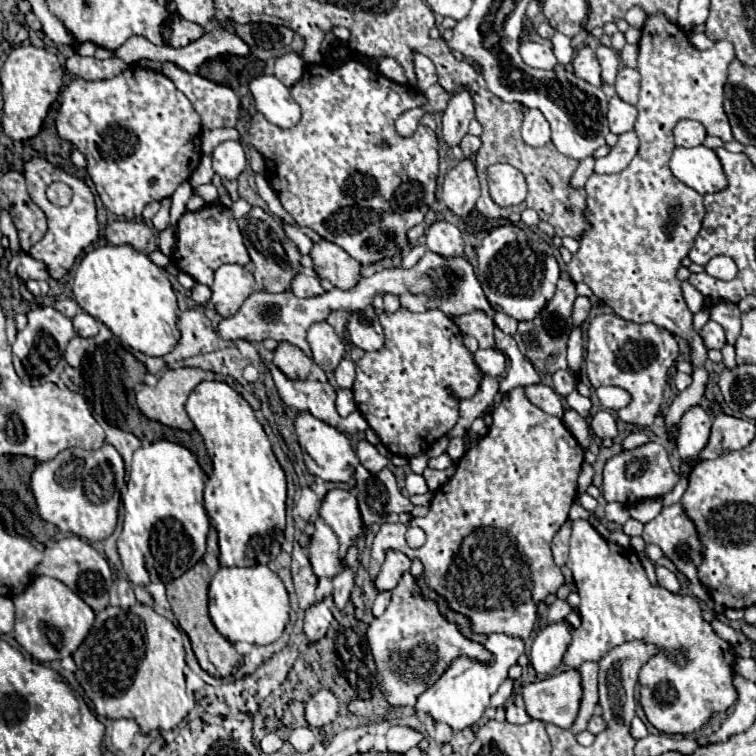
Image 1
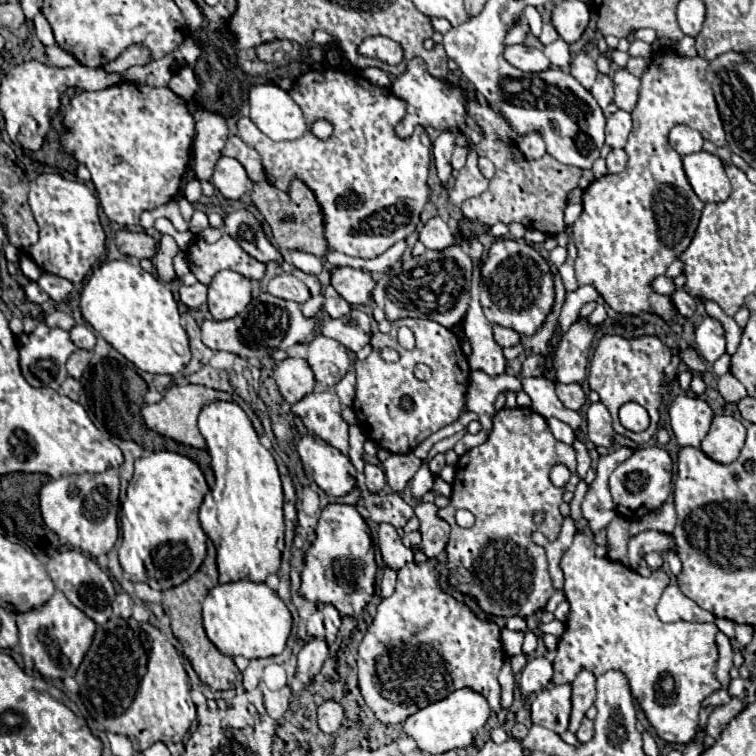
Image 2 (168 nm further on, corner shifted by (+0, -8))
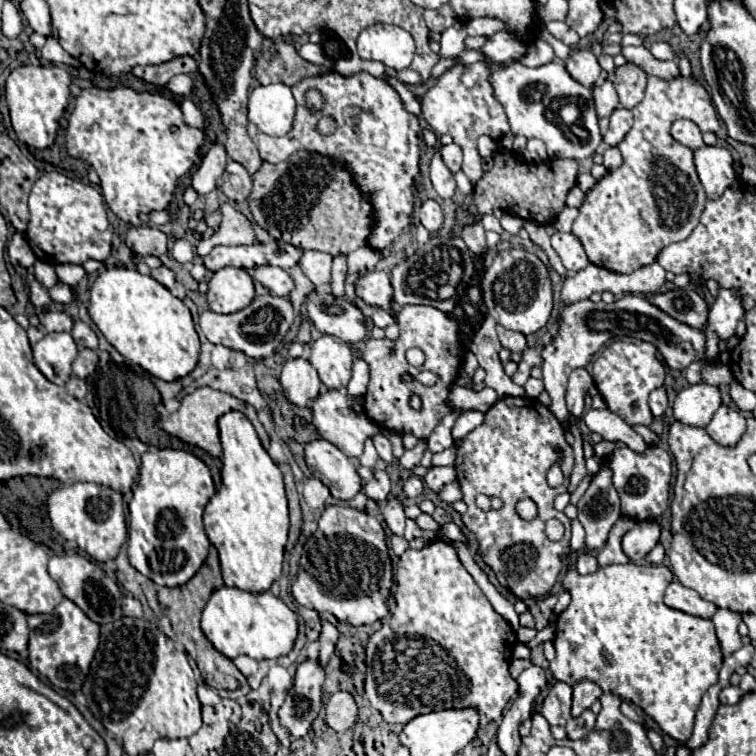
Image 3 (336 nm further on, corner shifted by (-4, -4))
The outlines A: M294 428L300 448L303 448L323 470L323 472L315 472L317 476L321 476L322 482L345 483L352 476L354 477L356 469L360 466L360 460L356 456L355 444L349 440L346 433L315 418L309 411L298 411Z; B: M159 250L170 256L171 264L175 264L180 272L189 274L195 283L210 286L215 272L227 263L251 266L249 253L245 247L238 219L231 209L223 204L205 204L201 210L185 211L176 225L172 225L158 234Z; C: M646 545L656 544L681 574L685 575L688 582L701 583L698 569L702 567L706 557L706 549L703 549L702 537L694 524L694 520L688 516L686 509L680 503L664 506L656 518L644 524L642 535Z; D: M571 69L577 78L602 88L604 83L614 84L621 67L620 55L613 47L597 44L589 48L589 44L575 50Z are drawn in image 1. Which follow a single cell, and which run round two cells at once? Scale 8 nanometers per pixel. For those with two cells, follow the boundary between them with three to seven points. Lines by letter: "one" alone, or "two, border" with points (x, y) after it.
A: one
B: two, border (174, 225), (175, 243), (170, 255)
C: one
D: two, border (595, 48), (595, 55), (600, 65), (600, 76), (603, 83)

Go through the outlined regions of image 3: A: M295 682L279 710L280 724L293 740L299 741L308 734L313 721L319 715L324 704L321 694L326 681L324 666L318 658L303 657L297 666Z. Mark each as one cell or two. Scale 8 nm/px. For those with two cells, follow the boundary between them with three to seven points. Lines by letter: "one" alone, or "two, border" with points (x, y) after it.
A: one

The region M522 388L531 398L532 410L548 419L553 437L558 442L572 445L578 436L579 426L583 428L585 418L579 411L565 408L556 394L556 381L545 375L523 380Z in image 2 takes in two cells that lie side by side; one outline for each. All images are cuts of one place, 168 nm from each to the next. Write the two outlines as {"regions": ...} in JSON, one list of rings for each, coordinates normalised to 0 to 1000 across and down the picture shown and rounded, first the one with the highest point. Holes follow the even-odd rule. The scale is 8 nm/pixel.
{"regions":[[[[721,496],[717,499],[701,499],[692,503],[690,513],[702,526],[704,542],[713,546],[721,554],[734,553],[751,561],[757,569],[766,571],[766,563],[771,566],[774,553],[766,544],[747,540],[735,521],[735,504],[730,504]]],[[[728,553],[725,554],[725,563],[728,563],[729,573],[738,585],[757,589],[762,577],[765,577],[765,571],[757,569],[755,565],[747,561],[747,558],[743,558],[743,556]]]]}

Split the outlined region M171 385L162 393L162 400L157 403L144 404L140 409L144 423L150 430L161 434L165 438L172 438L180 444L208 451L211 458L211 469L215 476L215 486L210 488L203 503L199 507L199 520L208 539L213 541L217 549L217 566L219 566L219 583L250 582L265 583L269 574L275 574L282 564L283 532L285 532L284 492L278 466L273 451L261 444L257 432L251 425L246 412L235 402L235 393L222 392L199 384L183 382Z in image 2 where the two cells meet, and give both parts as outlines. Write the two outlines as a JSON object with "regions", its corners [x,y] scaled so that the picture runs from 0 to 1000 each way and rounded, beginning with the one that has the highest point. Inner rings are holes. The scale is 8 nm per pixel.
{"regions":[[[[242,505],[242,511],[237,507],[226,509],[224,515],[214,520],[214,529],[208,533],[190,534],[185,541],[190,560],[198,569],[213,574],[218,579],[228,579],[238,587],[246,587],[255,593],[272,595],[272,583],[262,565],[263,546],[267,540],[286,530],[316,532],[311,520],[294,519],[263,508],[251,508]]],[[[286,530],[263,546],[262,565],[272,583],[272,597],[279,606],[284,643],[278,646],[263,671],[263,688],[275,713],[287,726],[290,771],[331,770],[351,771],[356,759],[364,759],[373,746],[374,704],[377,704],[376,651],[361,597],[345,587],[340,571],[327,548],[311,532]]]]}

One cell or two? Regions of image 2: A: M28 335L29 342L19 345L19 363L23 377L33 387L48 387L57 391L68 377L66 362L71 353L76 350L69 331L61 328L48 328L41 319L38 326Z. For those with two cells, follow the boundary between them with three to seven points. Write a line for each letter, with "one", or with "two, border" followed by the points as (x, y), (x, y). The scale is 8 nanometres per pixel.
A: one

